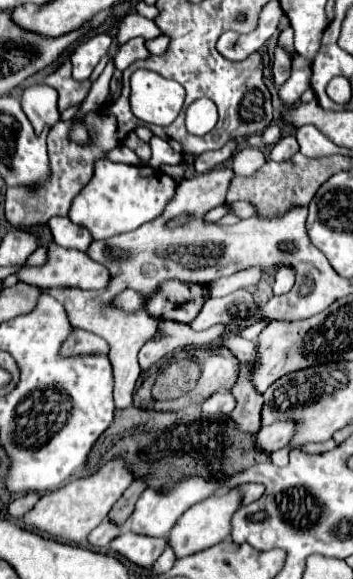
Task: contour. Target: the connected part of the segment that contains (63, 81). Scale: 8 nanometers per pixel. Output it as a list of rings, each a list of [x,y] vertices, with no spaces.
[[[63,63],[55,73],[51,73],[49,77],[45,77],[45,83],[55,87],[59,93],[59,109],[67,109],[71,105],[77,105],[85,99],[85,95],[89,93],[91,81],[75,81],[71,77],[71,63]]]

